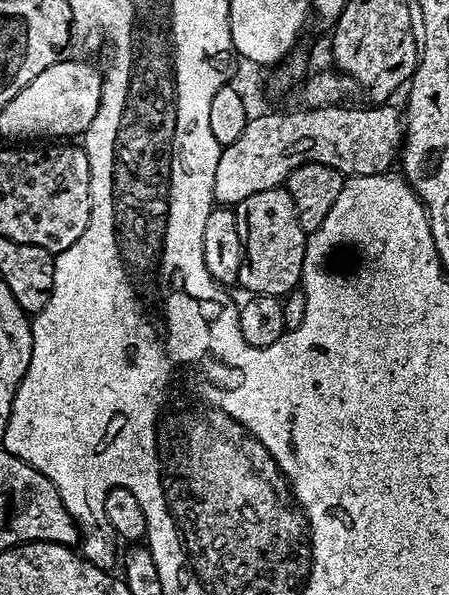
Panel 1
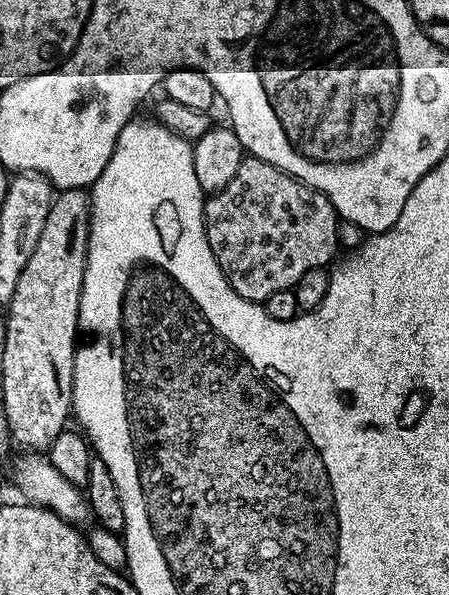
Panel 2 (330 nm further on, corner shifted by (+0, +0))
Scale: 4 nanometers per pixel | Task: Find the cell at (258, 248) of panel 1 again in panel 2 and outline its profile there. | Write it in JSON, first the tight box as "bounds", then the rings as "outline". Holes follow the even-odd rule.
{"bounds":[204,155,338,301],"outline":[[[245,155],[234,178],[204,201],[204,229],[210,250],[214,250],[214,258],[232,289],[247,300],[266,301],[278,290],[295,289],[306,270],[328,268],[337,259],[338,228],[336,207],[327,196],[257,156]]]}

